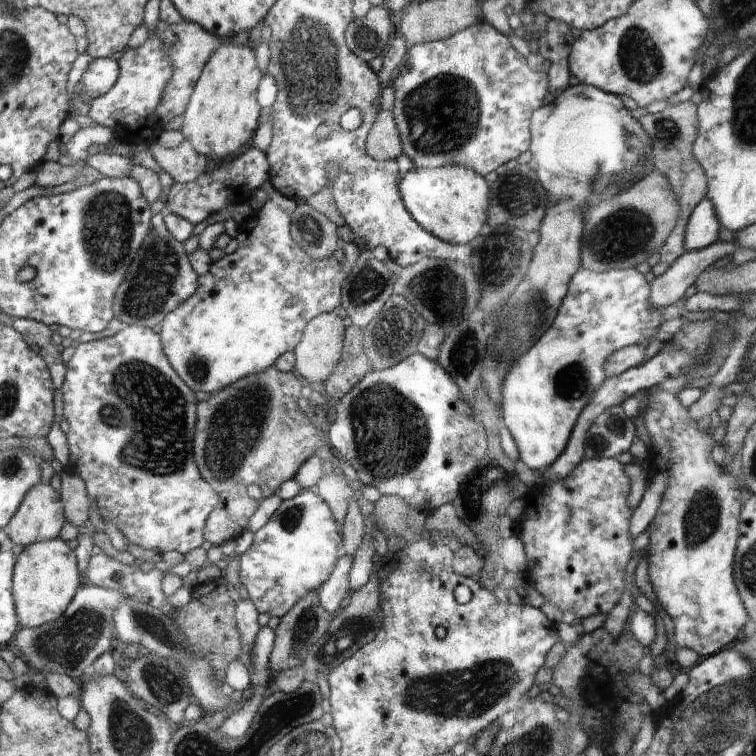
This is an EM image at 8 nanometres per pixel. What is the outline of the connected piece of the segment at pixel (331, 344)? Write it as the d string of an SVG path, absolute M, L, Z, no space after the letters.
M323 313L308 322L302 342L293 351L295 352L295 371L308 380L310 386L324 384L334 372L342 356L344 333L342 320L336 314Z

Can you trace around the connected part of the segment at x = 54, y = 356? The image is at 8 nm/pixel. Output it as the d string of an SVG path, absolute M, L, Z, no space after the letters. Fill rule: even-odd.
M14 317L13 319L14 330L17 330L32 348L40 352L47 362L54 386L59 390L62 389L67 365L62 363L61 352L52 343L53 332L50 327L28 317Z

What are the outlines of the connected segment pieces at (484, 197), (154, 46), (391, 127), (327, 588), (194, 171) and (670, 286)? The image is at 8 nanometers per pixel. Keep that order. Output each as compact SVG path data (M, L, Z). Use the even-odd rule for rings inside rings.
M458 165L417 167L401 178L400 192L408 212L429 233L452 244L474 247L480 232L488 228L491 184L475 170Z
M156 34L150 35L143 45L136 48L127 47L116 58L122 74L110 91L92 101L90 110L88 110L90 118L94 124L102 125L113 132L126 130L126 128L136 130L140 122L158 122L155 110L162 102L163 92L174 74L172 61L163 49L163 41Z
M380 110L372 123L367 140L367 153L377 161L396 159L402 154L403 143L392 111Z
M345 554L336 562L330 578L316 590L310 590L310 592L316 592L316 598L318 598L320 606L324 608L324 612L336 614L347 601L350 593L349 570L352 563L351 556Z
M185 138L180 146L166 148L158 142L148 142L154 160L174 179L174 183L195 181L206 173L208 159L202 156Z
M717 240L699 251L686 250L682 258L672 263L670 270L652 281L652 306L666 308L675 305L708 266L729 256L735 248L730 241Z

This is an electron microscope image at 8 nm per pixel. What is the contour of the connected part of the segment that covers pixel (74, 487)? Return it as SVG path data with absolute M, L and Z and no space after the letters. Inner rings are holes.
M66 468L60 474L61 486L57 490L63 496L64 508L70 524L80 528L89 522L91 499L80 475Z

